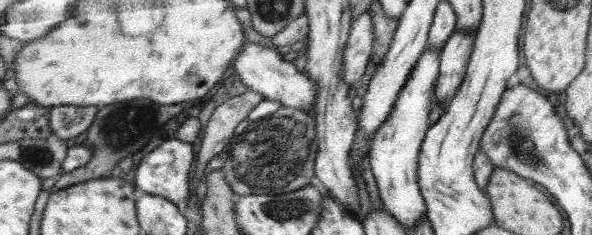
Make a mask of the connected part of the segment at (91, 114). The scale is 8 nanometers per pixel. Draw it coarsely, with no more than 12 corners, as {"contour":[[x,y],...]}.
{"contour":[[61,105],[51,110],[59,139],[81,135],[94,123],[97,105]]}

